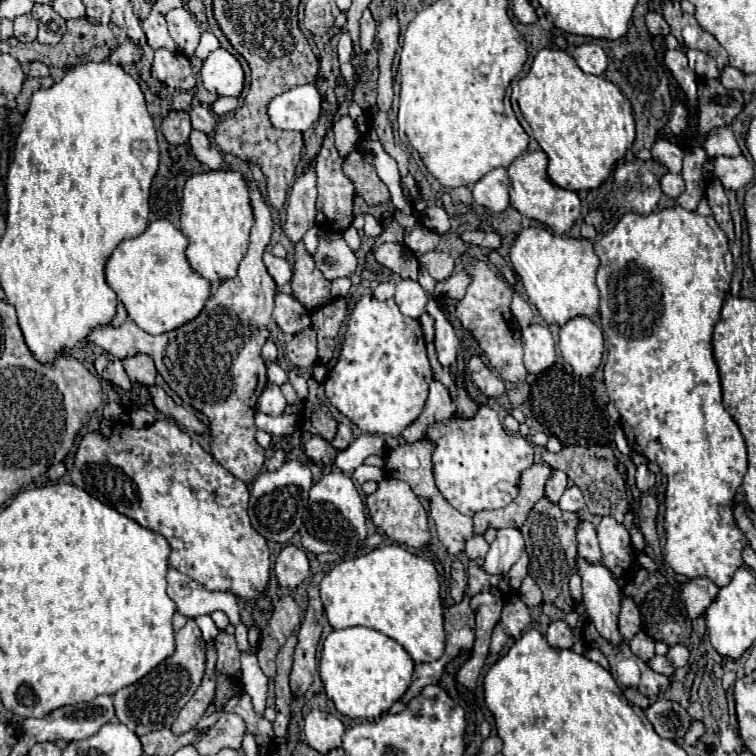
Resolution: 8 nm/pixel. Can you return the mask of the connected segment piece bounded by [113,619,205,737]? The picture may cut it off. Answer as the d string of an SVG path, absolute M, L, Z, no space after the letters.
M189 619L187 625L175 633L175 647L175 653L161 661L151 673L113 695L117 719L139 737L155 729L171 727L181 707L193 697L193 693L201 685L205 671L205 641L195 619Z

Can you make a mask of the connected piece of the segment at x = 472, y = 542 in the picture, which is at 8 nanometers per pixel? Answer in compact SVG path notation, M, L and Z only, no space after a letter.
M475 535L475 537L471 537L467 541L465 553L467 553L469 559L479 559L479 557L485 557L487 555L487 549L489 549L489 543L481 535Z

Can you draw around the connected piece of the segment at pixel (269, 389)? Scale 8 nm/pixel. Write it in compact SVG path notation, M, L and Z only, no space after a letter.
M267 383L263 393L257 399L257 411L267 413L267 415L281 415L287 407L287 401L281 393L281 387L275 383Z

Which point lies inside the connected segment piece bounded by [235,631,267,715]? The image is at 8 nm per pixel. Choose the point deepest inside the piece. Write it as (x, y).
(254, 681)

